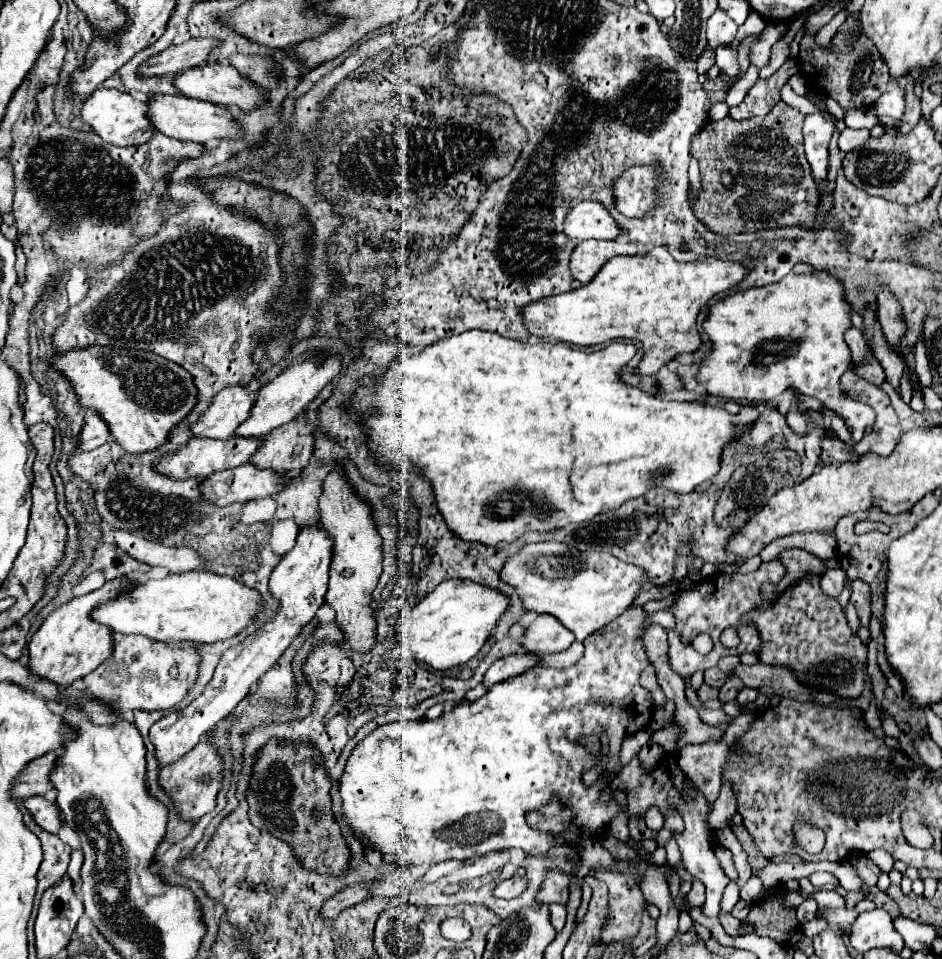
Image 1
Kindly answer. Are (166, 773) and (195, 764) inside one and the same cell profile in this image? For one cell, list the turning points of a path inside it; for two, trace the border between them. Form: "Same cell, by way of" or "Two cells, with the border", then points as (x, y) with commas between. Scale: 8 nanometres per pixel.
Same cell, by way of (167, 771), (187, 764)

